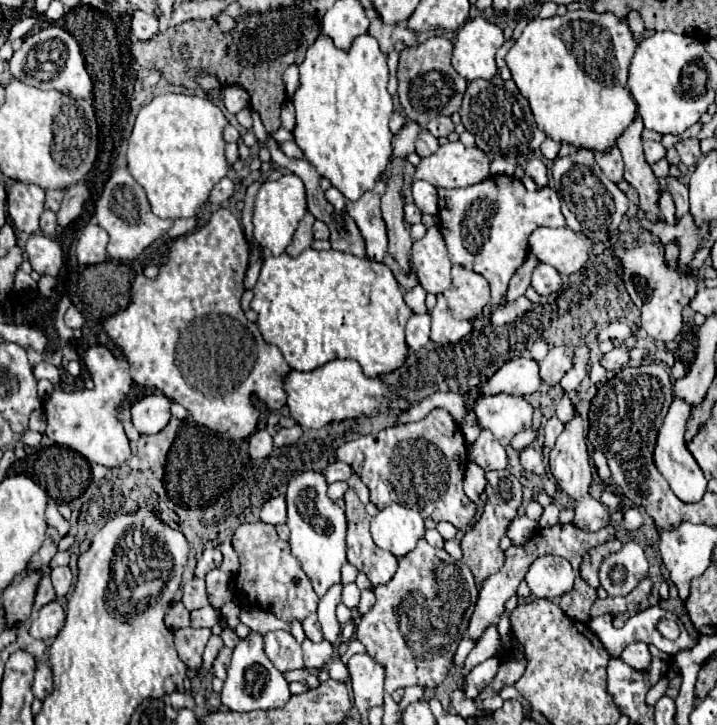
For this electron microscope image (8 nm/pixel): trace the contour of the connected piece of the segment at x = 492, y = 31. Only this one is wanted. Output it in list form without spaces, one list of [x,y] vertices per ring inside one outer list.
[[[474,18],[458,30],[452,66],[468,82],[478,78],[490,80],[498,72],[494,54],[502,44],[504,34],[494,22],[486,18]]]

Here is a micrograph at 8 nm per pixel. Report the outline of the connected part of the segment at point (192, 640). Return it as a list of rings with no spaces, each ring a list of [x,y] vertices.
[[[208,628],[174,630],[174,644],[176,644],[178,656],[182,658],[182,662],[188,668],[198,670],[202,666],[202,654],[204,654],[204,648],[206,648],[206,642],[210,636],[212,636],[212,632]]]

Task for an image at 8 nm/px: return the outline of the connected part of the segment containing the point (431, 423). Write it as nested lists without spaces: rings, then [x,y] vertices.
[[[434,408],[420,422],[392,426],[392,428],[386,428],[378,434],[368,434],[368,436],[356,438],[352,442],[346,442],[344,446],[338,448],[338,460],[352,466],[352,470],[362,478],[362,482],[370,488],[370,502],[376,504],[378,510],[390,506],[394,500],[414,508],[414,490],[416,490],[418,510],[424,518],[432,518],[434,522],[440,522],[440,520],[452,522],[458,530],[470,526],[474,522],[474,516],[476,516],[474,502],[470,502],[462,490],[466,458],[468,458],[468,450],[466,450],[464,434],[462,434],[460,426],[452,420],[452,416],[442,408]]]

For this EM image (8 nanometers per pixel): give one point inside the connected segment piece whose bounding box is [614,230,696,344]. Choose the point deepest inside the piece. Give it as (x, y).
(660, 291)

